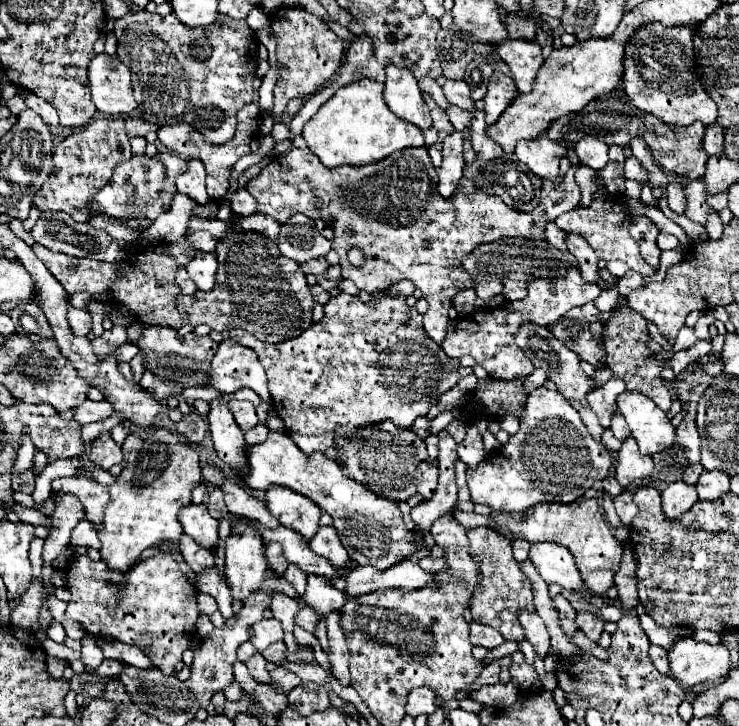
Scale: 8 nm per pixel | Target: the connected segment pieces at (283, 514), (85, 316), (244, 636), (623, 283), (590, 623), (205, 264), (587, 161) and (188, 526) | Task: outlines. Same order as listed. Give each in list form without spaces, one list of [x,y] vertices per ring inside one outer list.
[[[270,487],[266,491],[266,501],[268,501],[268,511],[284,525],[300,535],[304,539],[312,539],[314,533],[318,531],[318,519],[322,511],[318,505],[286,487]]]
[[[68,309],[68,321],[76,335],[88,335],[92,331],[92,315],[86,309]]]
[[[268,577],[268,579],[262,583],[260,593],[252,595],[252,597],[244,603],[242,611],[226,621],[226,623],[228,623],[226,627],[214,629],[212,633],[208,633],[208,635],[204,637],[202,645],[200,645],[200,647],[196,649],[196,653],[194,653],[192,673],[190,673],[190,677],[186,679],[186,687],[188,687],[190,693],[196,695],[200,707],[206,709],[206,707],[212,703],[212,695],[216,695],[218,691],[224,691],[226,685],[228,685],[230,681],[234,681],[232,667],[234,667],[234,661],[236,661],[236,649],[238,649],[244,641],[248,641],[248,629],[250,629],[250,625],[254,625],[254,623],[258,623],[258,619],[262,619],[262,611],[270,605],[272,595],[274,595],[276,591],[282,591],[284,587],[286,587],[286,581],[284,581],[282,577]]]
[[[626,271],[626,275],[618,281],[618,291],[622,297],[630,295],[630,291],[638,289],[638,287],[644,287],[644,277],[638,275],[638,271]]]
[[[578,613],[576,617],[576,625],[578,629],[582,629],[592,641],[598,641],[602,631],[604,631],[604,621],[600,615],[596,613]]]
[[[196,251],[194,259],[184,267],[190,275],[190,279],[196,283],[198,289],[210,291],[214,287],[214,275],[216,275],[216,253],[204,253]]]
[[[586,137],[574,145],[574,151],[580,157],[582,165],[588,165],[592,169],[602,169],[608,163],[608,145],[602,143],[600,139]]]
[[[204,503],[184,507],[178,513],[178,521],[182,523],[184,533],[188,533],[198,545],[214,549],[218,543],[218,519],[208,513],[208,507]]]

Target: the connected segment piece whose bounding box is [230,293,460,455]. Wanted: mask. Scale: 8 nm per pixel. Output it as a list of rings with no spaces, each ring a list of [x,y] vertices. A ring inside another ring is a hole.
[[[340,293],[338,297],[332,297],[326,305],[324,305],[324,317],[320,321],[316,321],[314,325],[310,325],[300,337],[296,339],[290,339],[290,341],[282,341],[278,345],[268,345],[268,343],[262,343],[258,339],[254,339],[250,333],[242,331],[242,329],[232,329],[230,331],[230,337],[246,347],[252,347],[258,357],[260,357],[260,363],[264,365],[266,369],[266,375],[268,375],[268,389],[270,389],[270,395],[272,395],[272,405],[274,405],[274,411],[282,417],[284,425],[286,425],[286,433],[292,437],[292,441],[306,453],[314,453],[314,451],[326,451],[328,447],[334,445],[334,429],[336,425],[344,427],[346,431],[354,431],[356,427],[364,427],[364,425],[372,425],[372,423],[380,423],[380,421],[386,421],[390,419],[394,425],[398,427],[408,428],[411,427],[420,415],[426,415],[430,411],[432,405],[438,403],[440,395],[444,395],[448,389],[452,389],[458,381],[460,381],[460,373],[458,373],[458,359],[450,359],[440,345],[436,345],[422,329],[422,315],[416,311],[416,307],[408,307],[404,297],[386,297],[386,295],[380,295],[376,301],[368,301],[368,303],[362,303],[358,297],[350,295],[350,293]]]

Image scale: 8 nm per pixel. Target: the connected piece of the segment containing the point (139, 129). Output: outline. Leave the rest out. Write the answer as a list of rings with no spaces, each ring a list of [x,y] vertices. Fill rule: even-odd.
[[[126,117],[126,133],[128,137],[136,137],[136,135],[146,135],[150,131],[156,131],[158,127],[144,121],[144,119],[134,119],[134,117]]]

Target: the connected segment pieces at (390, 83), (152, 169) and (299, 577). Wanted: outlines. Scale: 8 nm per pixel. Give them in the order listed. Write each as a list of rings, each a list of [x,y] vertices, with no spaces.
[[[396,65],[386,67],[384,99],[396,117],[414,123],[420,129],[432,127],[432,119],[418,89],[418,81],[410,71]]]
[[[160,153],[156,157],[134,155],[130,161],[120,163],[114,169],[110,183],[106,183],[100,193],[90,201],[92,213],[106,213],[110,217],[118,217],[130,227],[146,229],[154,223],[154,219],[166,211],[176,195],[176,177],[186,171],[186,161],[174,153]]]
[[[290,563],[284,577],[294,585],[294,589],[296,589],[298,597],[300,597],[304,593],[304,589],[306,589],[306,573],[302,573],[300,567],[294,567],[294,563]]]

